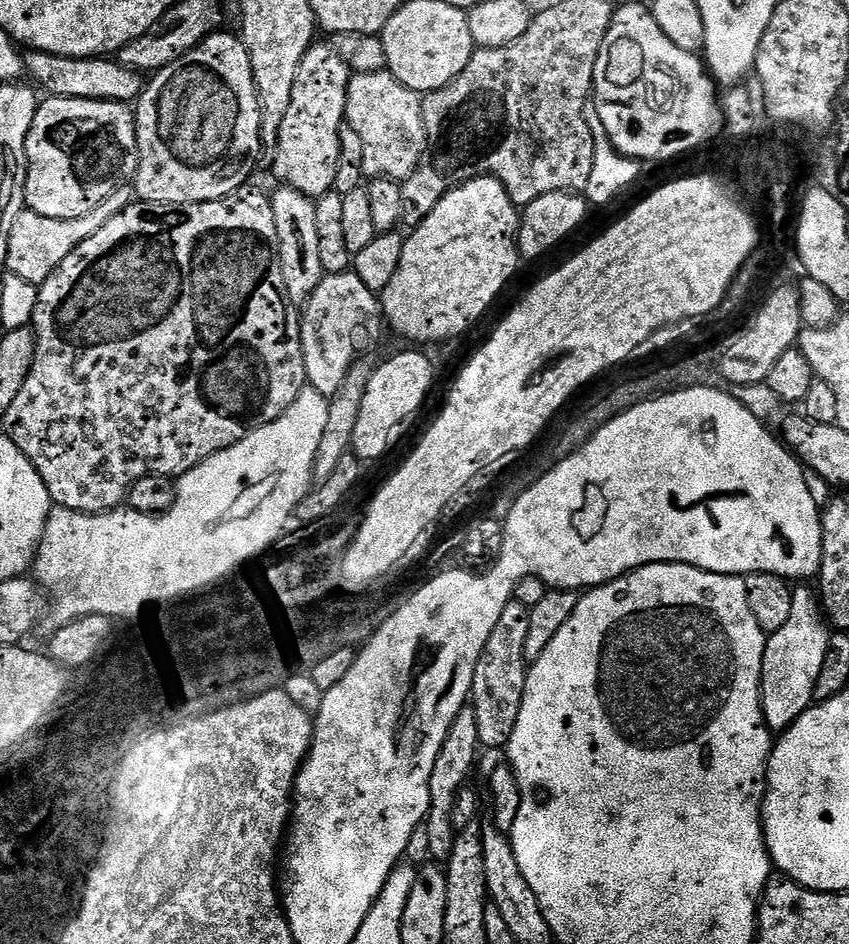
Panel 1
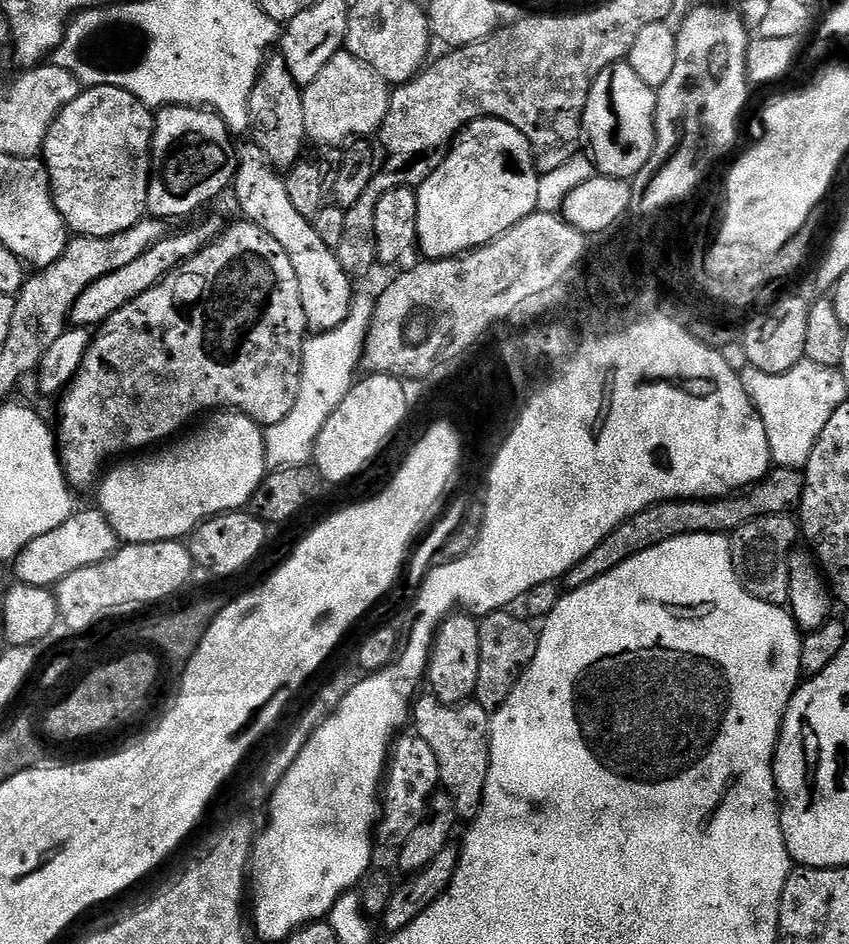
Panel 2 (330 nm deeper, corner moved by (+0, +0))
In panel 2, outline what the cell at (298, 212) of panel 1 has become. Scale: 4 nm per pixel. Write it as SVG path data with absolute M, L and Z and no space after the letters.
M279 54L269 55L260 69L250 96L248 126L251 139L266 154L273 169L293 168L305 155L304 143L309 143L310 137L304 113L304 94L301 85L294 82L290 66L286 66L284 57Z

